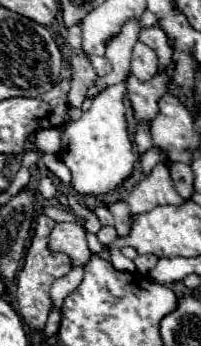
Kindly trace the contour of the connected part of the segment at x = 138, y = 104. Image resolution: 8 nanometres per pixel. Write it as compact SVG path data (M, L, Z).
M166 72L156 74L150 82L138 82L132 74L128 78L128 98L134 108L136 124L150 124L158 114L158 100L166 94Z

